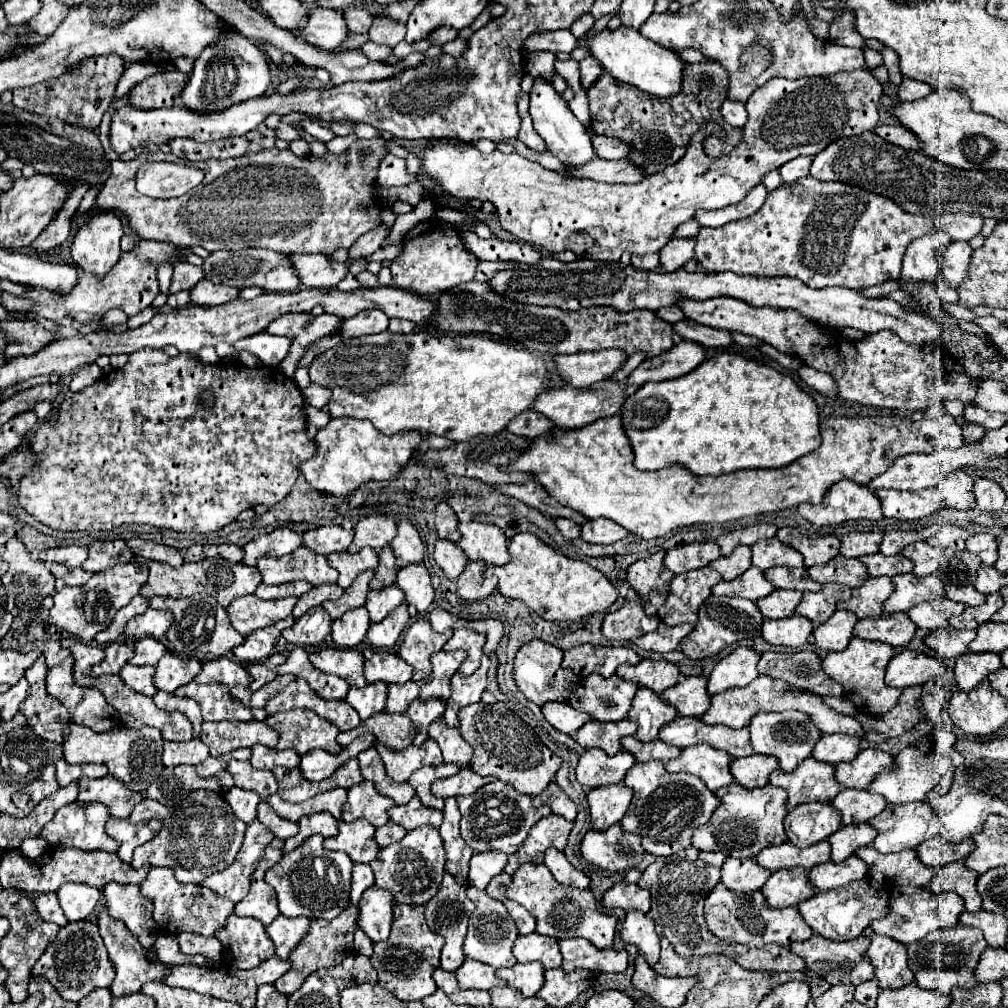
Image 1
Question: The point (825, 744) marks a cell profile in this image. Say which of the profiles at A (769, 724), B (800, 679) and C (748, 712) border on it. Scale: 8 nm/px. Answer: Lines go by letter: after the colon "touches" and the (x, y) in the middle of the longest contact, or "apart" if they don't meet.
A: touches (816, 744)
B: apart
C: touches (844, 733)

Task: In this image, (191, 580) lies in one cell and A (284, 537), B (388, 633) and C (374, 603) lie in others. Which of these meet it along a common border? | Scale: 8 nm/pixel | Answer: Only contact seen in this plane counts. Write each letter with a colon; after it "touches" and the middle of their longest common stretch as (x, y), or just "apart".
A: touches (247, 565)
B: apart
C: apart

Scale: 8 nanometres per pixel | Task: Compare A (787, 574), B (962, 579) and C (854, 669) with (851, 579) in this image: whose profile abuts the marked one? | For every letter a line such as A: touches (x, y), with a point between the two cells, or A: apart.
A: touches (812, 579)
B: apart
C: apart

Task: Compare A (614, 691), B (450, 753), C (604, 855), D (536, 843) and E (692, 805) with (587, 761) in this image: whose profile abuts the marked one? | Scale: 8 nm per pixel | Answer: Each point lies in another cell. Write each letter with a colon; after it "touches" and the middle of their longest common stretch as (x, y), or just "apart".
A: apart
B: apart
C: apart
D: apart
E: touches (627, 771)

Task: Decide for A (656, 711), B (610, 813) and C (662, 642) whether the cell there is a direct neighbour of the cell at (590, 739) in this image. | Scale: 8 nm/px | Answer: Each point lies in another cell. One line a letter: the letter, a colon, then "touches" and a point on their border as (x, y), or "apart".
A: touches (634, 723)
B: apart
C: apart

